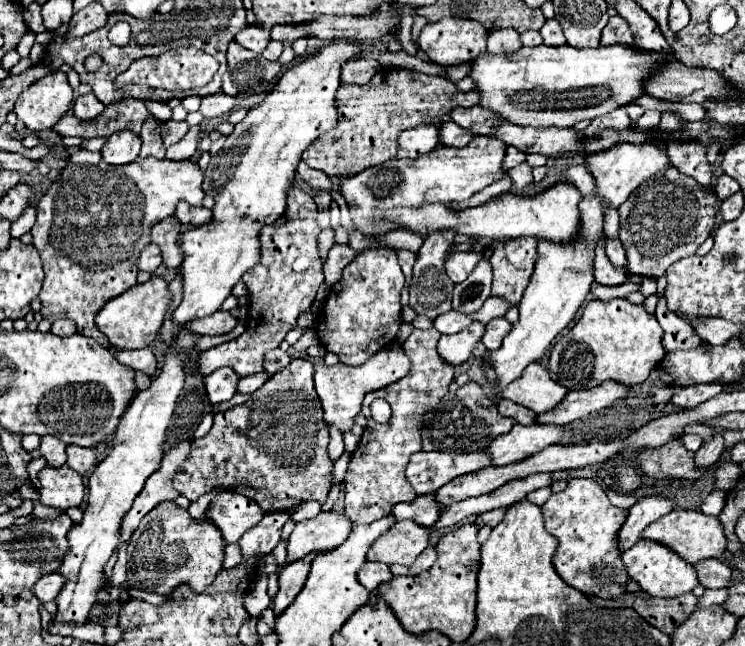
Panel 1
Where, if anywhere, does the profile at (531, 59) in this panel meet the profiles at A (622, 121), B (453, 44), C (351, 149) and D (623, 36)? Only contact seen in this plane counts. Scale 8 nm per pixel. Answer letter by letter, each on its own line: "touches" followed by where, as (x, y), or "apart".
A: touches (608, 112)
B: touches (478, 56)
C: touches (479, 94)
D: touches (616, 44)

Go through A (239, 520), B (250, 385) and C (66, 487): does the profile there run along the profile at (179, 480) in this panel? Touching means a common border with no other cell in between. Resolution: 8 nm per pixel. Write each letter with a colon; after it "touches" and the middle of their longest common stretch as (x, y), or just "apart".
A: touches (246, 496)
B: touches (260, 386)
C: apart

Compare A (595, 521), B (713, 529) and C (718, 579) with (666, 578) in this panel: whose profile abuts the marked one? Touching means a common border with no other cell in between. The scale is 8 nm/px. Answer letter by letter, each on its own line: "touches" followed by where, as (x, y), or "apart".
A: touches (624, 565)
B: touches (668, 548)
C: touches (696, 574)

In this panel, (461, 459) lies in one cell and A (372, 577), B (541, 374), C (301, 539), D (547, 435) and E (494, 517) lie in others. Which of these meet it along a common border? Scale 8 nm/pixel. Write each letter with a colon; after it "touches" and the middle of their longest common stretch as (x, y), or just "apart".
A: apart
B: apart
C: apart
D: touches (487, 456)
E: apart

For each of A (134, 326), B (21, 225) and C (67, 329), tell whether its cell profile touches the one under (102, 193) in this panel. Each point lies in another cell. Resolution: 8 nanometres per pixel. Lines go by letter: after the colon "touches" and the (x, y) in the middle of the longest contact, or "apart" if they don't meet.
A: touches (101, 308)
B: touches (35, 217)
C: touches (68, 319)

